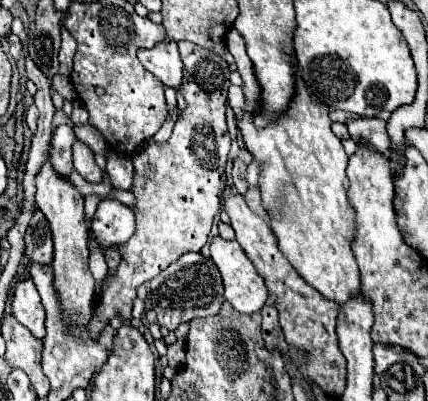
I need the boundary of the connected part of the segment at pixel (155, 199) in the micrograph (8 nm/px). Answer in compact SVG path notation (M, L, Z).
M189 41L179 43L179 53L183 61L183 83L181 91L177 93L177 121L173 127L171 137L165 143L155 141L143 141L141 147L133 155L133 187L131 193L135 195L135 203L129 205L135 213L135 233L133 237L121 245L119 255L121 261L117 265L115 275L107 275L103 281L103 295L99 301L99 307L95 309L91 321L89 321L89 337L97 339L101 331L105 329L105 323L115 317L115 313L121 313L125 319L131 319L131 303L137 297L137 287L145 281L151 281L157 277L163 269L167 269L171 263L175 263L183 253L189 251L201 251L207 243L211 225L215 215L221 211L221 197L225 191L225 163L229 153L229 133L225 123L225 111L227 111L227 89L229 89L229 65L221 57L215 57L215 53L205 53L203 49L197 49Z

